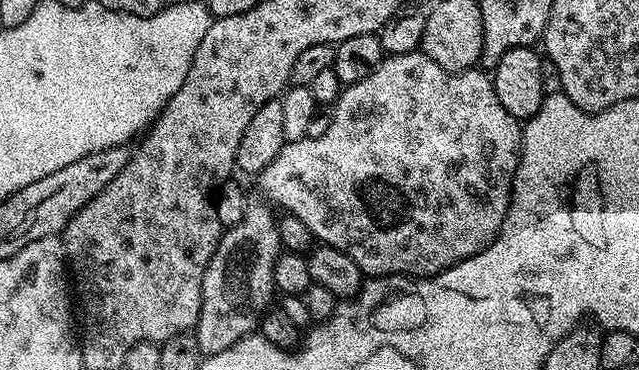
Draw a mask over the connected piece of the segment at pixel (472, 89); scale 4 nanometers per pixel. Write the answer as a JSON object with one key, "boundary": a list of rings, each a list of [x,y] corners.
{"boundary":[[[423,52],[394,54],[385,57],[384,61],[378,64],[378,68],[374,68],[374,72],[370,72],[370,76],[366,76],[366,80],[358,80],[358,84],[345,86],[341,89],[340,98],[334,103],[334,109],[331,111],[328,119],[328,127],[322,136],[314,136],[313,138],[305,137],[296,141],[285,141],[282,152],[278,152],[278,156],[274,156],[274,160],[271,164],[258,175],[258,182],[260,182],[261,192],[264,193],[274,205],[281,206],[281,211],[298,216],[298,220],[302,220],[302,224],[306,224],[306,228],[310,228],[313,239],[319,240],[323,245],[338,248],[346,256],[350,256],[350,260],[354,260],[354,264],[358,264],[358,268],[365,275],[409,275],[413,278],[426,278],[433,274],[443,274],[444,271],[448,270],[451,266],[457,266],[459,262],[465,262],[470,256],[481,254],[481,252],[496,239],[496,234],[502,228],[502,220],[508,211],[508,199],[512,197],[512,175],[515,174],[516,166],[520,163],[521,137],[521,123],[514,116],[510,116],[510,112],[506,112],[506,108],[502,108],[502,104],[494,92],[494,84],[492,83],[491,77],[489,77],[487,73],[483,74],[480,68],[457,72],[455,70],[447,70],[438,64],[434,64],[434,60],[427,58]]]}

